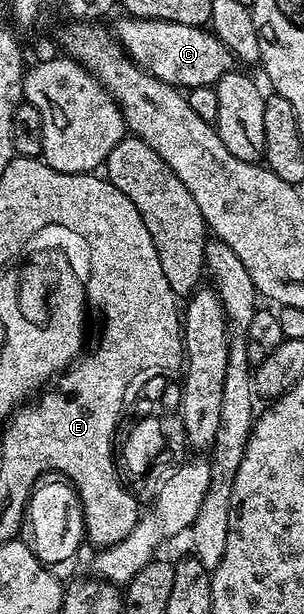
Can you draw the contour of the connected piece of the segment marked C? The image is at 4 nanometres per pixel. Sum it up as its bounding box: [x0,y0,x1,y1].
[114,16,234,88]

